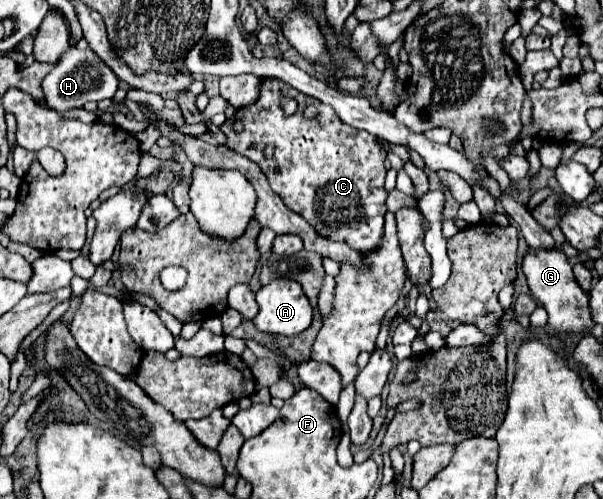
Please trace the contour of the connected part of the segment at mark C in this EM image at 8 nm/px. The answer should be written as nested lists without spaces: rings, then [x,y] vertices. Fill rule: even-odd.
[[[263,79],[259,99],[241,109],[241,115],[227,119],[221,129],[227,135],[227,147],[255,161],[283,203],[301,215],[319,235],[347,243],[359,253],[379,249],[383,241],[383,215],[387,213],[387,193],[383,189],[387,173],[383,161],[387,153],[371,133],[345,125],[331,107],[279,79]],[[283,97],[293,97],[299,103],[291,117],[281,107]],[[307,105],[319,109],[313,119],[303,117]],[[235,123],[241,123],[243,131],[235,131]],[[267,143],[275,145],[273,159],[263,159],[263,147]]]

